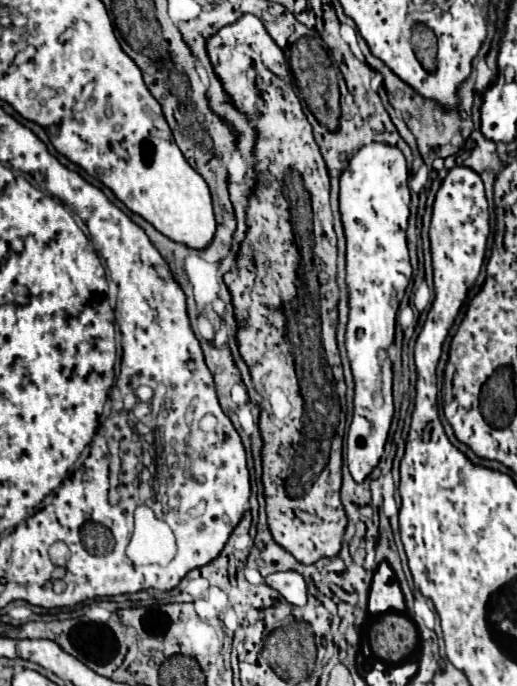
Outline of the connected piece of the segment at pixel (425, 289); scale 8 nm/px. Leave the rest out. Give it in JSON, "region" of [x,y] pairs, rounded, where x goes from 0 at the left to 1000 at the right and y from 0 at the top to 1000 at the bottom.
{"region":[[[822,411],[803,423],[799,443],[809,455],[818,455],[836,440],[838,426]]]}

